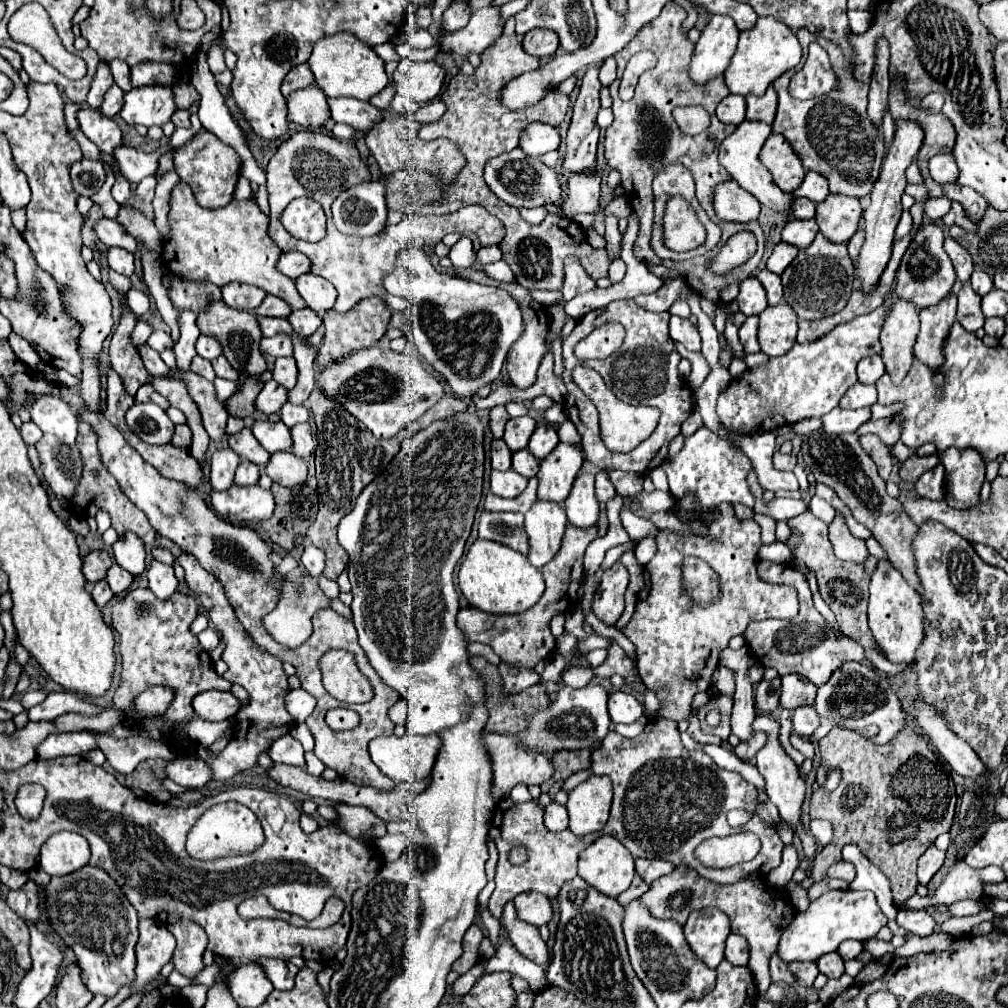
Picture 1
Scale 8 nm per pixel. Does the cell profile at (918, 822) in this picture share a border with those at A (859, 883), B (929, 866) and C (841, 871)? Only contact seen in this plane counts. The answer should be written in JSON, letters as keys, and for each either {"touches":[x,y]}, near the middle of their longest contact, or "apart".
{"A":{"touches":[875,866]},"B":{"touches":[917,863]},"C":{"touches":[830,865]}}

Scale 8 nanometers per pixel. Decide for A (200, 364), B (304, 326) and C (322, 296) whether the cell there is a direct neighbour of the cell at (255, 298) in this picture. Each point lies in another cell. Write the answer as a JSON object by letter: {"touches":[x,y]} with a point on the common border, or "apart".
{"A":"apart","B":"apart","C":"apart"}

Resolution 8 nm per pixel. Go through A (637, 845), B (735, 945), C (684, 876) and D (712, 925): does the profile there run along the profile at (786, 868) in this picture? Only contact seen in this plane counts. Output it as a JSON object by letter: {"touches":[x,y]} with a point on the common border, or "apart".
{"A":{"touches":[778,864]},"B":"apart","C":{"touches":[771,885]},"D":"apart"}

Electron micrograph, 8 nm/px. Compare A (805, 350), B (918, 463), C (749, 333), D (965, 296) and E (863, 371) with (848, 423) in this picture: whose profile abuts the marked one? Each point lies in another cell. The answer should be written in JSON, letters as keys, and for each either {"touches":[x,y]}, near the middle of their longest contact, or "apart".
{"A":{"touches":[830,410]},"B":"apart","C":"apart","D":"apart","E":"apart"}

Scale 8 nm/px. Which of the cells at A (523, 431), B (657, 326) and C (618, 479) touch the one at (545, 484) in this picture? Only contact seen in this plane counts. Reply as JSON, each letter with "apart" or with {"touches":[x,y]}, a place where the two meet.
{"A":"apart","B":{"touches":[582,451]},"C":"apart"}

